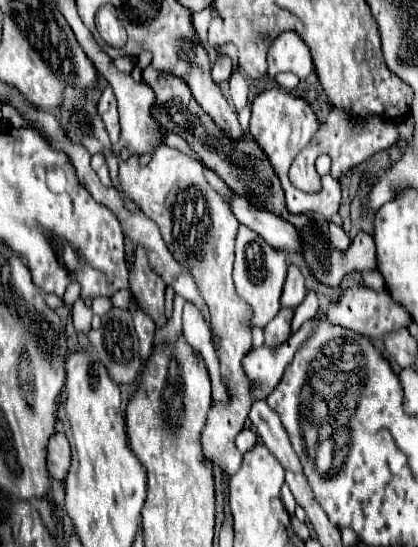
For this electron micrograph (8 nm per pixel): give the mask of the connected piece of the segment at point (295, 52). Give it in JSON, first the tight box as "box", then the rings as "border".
{"box":[267,32,313,78],"border":[[[283,32],[269,48],[267,74],[275,78],[279,72],[293,72],[305,78],[313,72],[313,60],[307,44],[295,32]]]}

